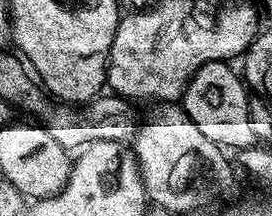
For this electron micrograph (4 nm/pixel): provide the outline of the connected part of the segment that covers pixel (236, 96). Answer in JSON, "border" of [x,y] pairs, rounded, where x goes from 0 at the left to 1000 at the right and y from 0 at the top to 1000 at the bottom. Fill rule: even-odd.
{"border":[[[813,278],[735,292],[665,449],[665,495],[688,542],[732,588],[754,639],[768,639],[768,657],[824,694],[908,685],[908,648],[923,648],[930,616],[915,412],[890,347],[868,319],[860,333],[849,306]]]}

